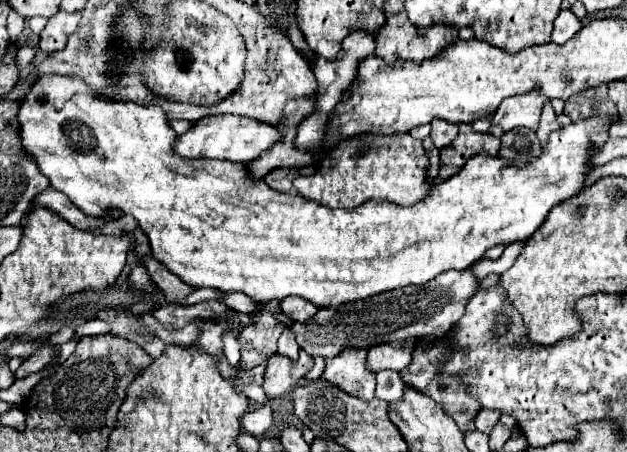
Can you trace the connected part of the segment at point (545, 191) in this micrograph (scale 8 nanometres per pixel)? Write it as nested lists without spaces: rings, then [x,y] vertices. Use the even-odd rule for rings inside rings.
[[[44,74],[44,76],[38,76],[36,78],[36,82],[30,86],[30,92],[28,94],[24,94],[24,98],[22,98],[22,102],[20,102],[20,108],[18,108],[18,126],[20,126],[20,140],[22,140],[22,150],[26,150],[26,154],[28,156],[32,156],[34,160],[36,160],[36,164],[38,164],[38,168],[40,168],[40,172],[50,180],[50,186],[54,188],[54,190],[58,190],[58,192],[62,192],[62,194],[66,194],[68,198],[70,198],[70,202],[78,208],[78,210],[82,210],[84,214],[88,214],[88,216],[104,216],[106,214],[106,210],[108,208],[120,208],[120,210],[124,210],[124,214],[130,214],[130,216],[134,216],[136,220],[138,220],[138,226],[142,228],[142,232],[148,236],[148,240],[150,240],[150,248],[152,248],[152,256],[160,262],[160,264],[164,264],[172,274],[176,274],[182,282],[186,282],[186,284],[190,284],[190,286],[198,286],[198,288],[216,288],[216,290],[220,290],[220,292],[244,292],[246,296],[250,296],[252,300],[256,300],[256,302],[270,302],[270,300],[282,300],[282,298],[286,298],[286,296],[300,296],[300,298],[308,298],[308,302],[314,302],[314,306],[318,306],[318,308],[336,308],[336,306],[340,306],[342,302],[354,302],[354,300],[362,300],[362,298],[368,298],[368,296],[374,296],[374,294],[382,294],[382,292],[386,292],[386,290],[394,290],[394,288],[404,288],[404,286],[408,286],[408,284],[424,284],[424,282],[428,282],[428,280],[432,280],[432,278],[436,278],[438,274],[442,274],[442,272],[446,272],[446,270],[466,270],[466,268],[470,268],[474,262],[478,262],[482,256],[484,256],[484,252],[488,250],[488,248],[492,248],[492,246],[496,246],[496,244],[504,244],[504,246],[508,246],[510,242],[516,242],[516,240],[524,240],[524,238],[530,238],[530,234],[534,234],[534,230],[538,230],[538,226],[542,226],[542,222],[546,220],[546,216],[548,216],[548,212],[556,206],[556,204],[560,204],[560,202],[564,202],[564,200],[568,200],[568,198],[572,198],[572,196],[576,196],[578,192],[580,192],[580,184],[584,184],[584,180],[586,180],[586,174],[592,170],[590,166],[588,166],[588,160],[592,158],[592,144],[590,144],[590,134],[594,134],[600,126],[604,124],[604,120],[602,118],[588,118],[588,120],[584,120],[584,122],[572,122],[570,126],[566,126],[566,128],[562,128],[562,130],[558,130],[558,134],[554,132],[552,136],[550,136],[550,140],[548,140],[548,146],[542,150],[542,156],[534,162],[534,164],[528,164],[528,166],[524,166],[524,168],[518,168],[518,166],[512,166],[512,164],[506,164],[504,162],[504,158],[500,158],[500,156],[488,156],[488,154],[478,154],[478,156],[474,156],[474,158],[470,158],[470,162],[466,162],[466,166],[458,172],[458,174],[454,174],[452,178],[448,178],[446,182],[434,182],[432,184],[432,188],[430,188],[430,194],[426,194],[426,198],[422,198],[420,202],[416,202],[414,206],[408,206],[408,208],[404,208],[404,206],[398,206],[398,204],[390,204],[390,202],[374,202],[374,200],[370,200],[370,202],[366,202],[366,204],[362,204],[362,206],[358,206],[358,208],[354,208],[354,210],[332,210],[332,208],[326,208],[326,206],[322,206],[320,202],[314,202],[314,200],[306,200],[304,196],[300,196],[300,194],[296,194],[296,196],[292,196],[292,194],[282,194],[282,192],[276,192],[276,190],[272,190],[264,180],[258,180],[258,182],[252,182],[250,180],[250,176],[246,174],[246,168],[244,168],[244,164],[240,164],[240,162],[214,162],[214,160],[208,160],[208,158],[200,158],[200,160],[188,160],[188,158],[182,158],[182,156],[178,156],[174,150],[172,150],[172,144],[174,144],[174,140],[176,140],[176,132],[170,128],[170,124],[168,124],[168,120],[166,120],[166,114],[164,114],[164,110],[158,106],[158,104],[150,104],[150,106],[140,106],[140,104],[134,104],[134,102],[110,102],[110,100],[104,100],[104,98],[100,98],[96,92],[92,92],[90,90],[90,86],[86,86],[84,82],[82,82],[82,78],[78,78],[78,76],[58,76],[58,74],[54,74],[54,76],[48,76],[48,74]]]

